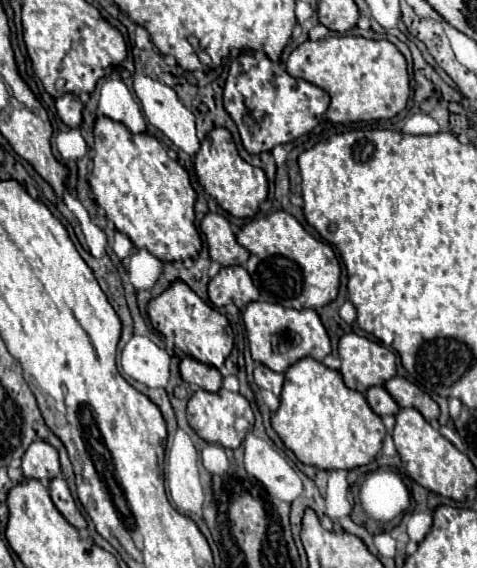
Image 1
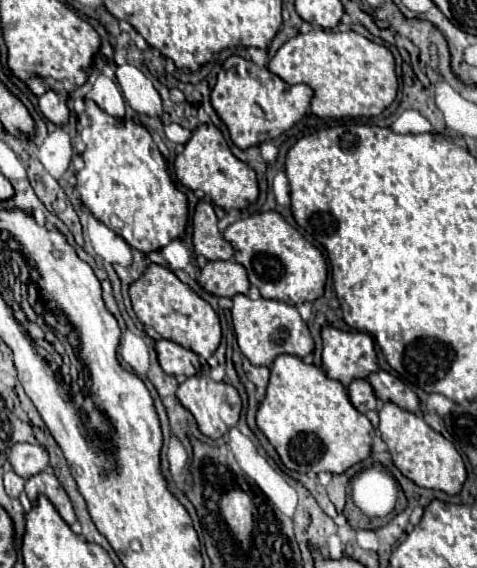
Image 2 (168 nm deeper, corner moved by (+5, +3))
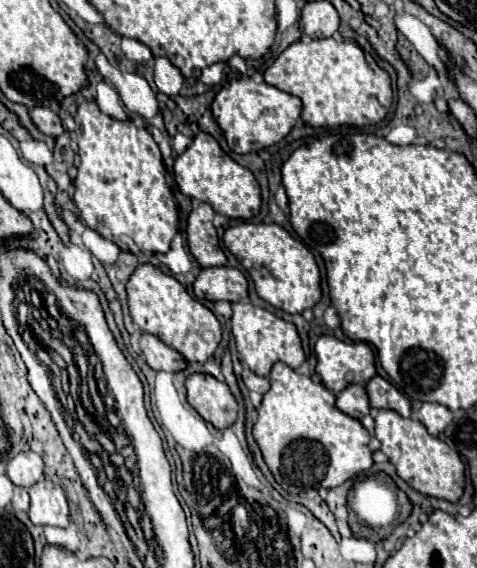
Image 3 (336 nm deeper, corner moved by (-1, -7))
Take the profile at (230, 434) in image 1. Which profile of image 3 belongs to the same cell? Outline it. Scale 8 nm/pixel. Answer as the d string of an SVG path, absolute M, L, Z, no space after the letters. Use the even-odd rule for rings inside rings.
M192 374L186 380L188 404L216 430L230 428L238 418L238 402L228 386L208 374Z

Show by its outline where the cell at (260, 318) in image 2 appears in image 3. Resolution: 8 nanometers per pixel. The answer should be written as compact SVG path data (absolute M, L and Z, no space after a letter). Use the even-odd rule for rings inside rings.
M236 302L232 304L232 334L236 338L236 348L240 354L242 364L246 364L254 374L268 376L272 366L276 362L284 362L290 368L300 368L306 360L302 340L298 336L298 330L292 322L286 322L272 312L252 306L250 302Z

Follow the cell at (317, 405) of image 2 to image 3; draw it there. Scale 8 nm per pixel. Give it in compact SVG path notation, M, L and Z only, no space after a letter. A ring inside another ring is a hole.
M278 362L272 372L270 372L270 390L264 394L260 412L258 412L258 422L254 424L254 438L262 450L262 456L272 470L276 482L288 492L296 494L302 488L308 486L324 486L324 488L336 488L350 480L352 476L360 474L362 470L372 468L372 450L368 448L370 444L370 434L368 430L360 424L360 420L350 418L348 414L340 412L336 408L336 394L330 392L324 384L314 382L310 376L298 374L290 366Z

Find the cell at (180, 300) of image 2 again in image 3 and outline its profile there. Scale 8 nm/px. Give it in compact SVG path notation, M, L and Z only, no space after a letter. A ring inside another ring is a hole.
M140 264L130 276L126 290L132 320L144 332L158 336L164 344L178 350L188 362L206 362L214 356L222 340L220 322L204 304L194 300L174 276L164 274L152 264Z

